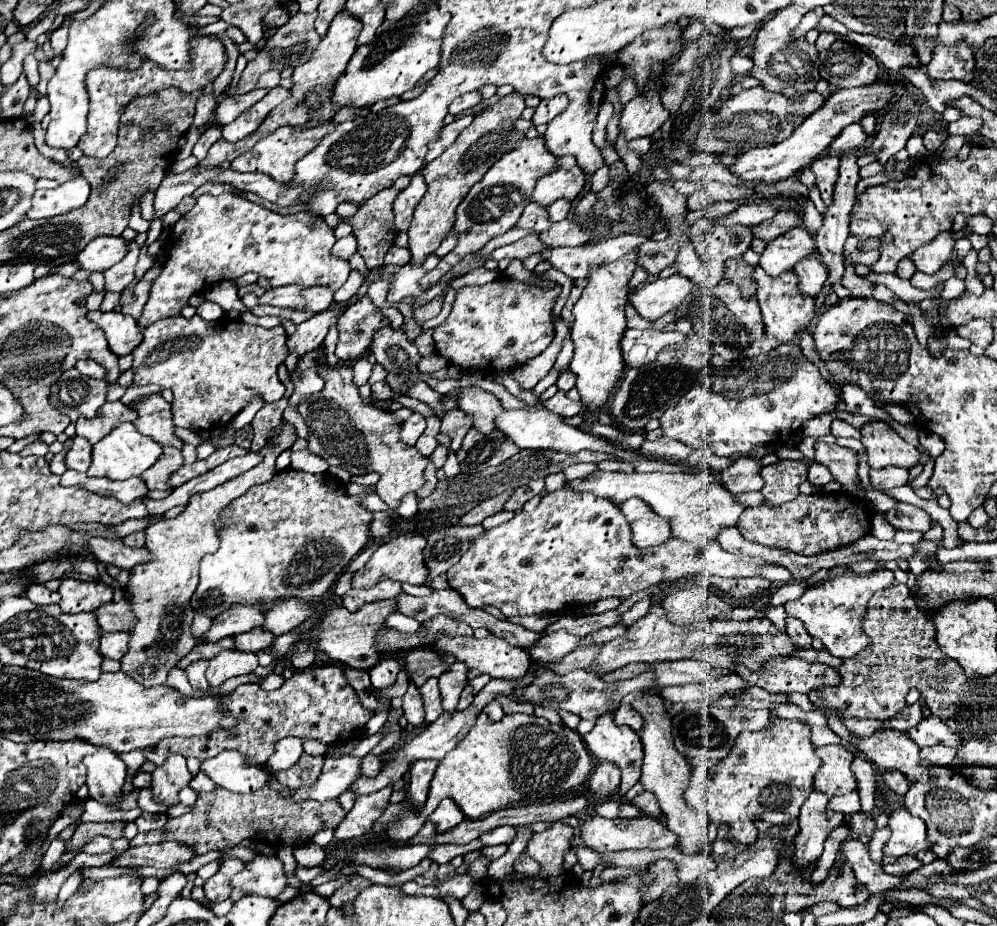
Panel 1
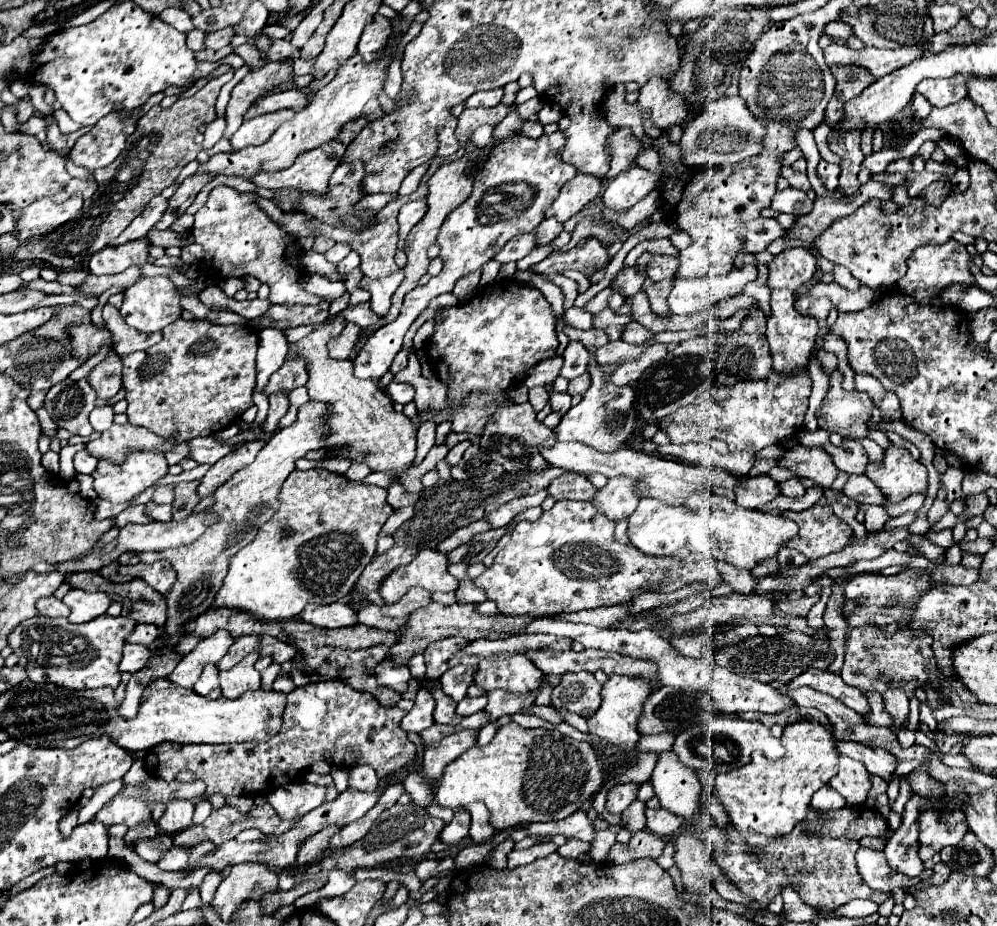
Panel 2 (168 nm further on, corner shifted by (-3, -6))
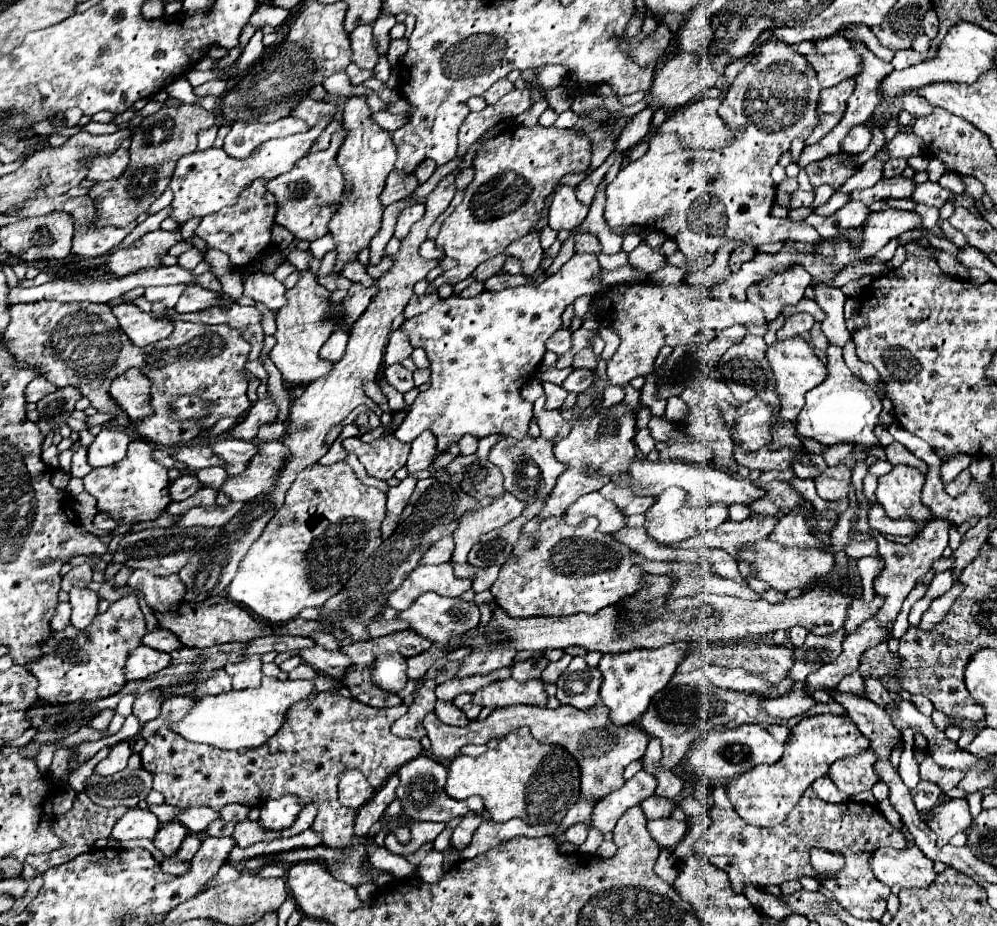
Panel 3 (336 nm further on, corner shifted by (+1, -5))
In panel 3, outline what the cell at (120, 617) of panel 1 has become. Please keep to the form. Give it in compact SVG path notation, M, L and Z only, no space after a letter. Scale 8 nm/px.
M158 628L154 632L146 632L146 636L142 638L142 644L156 648L160 652L172 652L172 650L182 648L180 640L170 630L164 630L164 628Z

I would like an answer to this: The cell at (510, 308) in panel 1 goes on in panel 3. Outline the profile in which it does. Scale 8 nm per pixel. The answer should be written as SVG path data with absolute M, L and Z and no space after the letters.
M574 254L556 274L552 274L550 278L546 278L546 280L544 280L542 284L538 284L538 286L536 286L536 284L524 284L524 286L504 288L504 290L500 290L500 292L484 290L482 294L478 294L478 296L474 296L474 298L450 296L450 298L446 298L446 300L438 300L428 312L418 314L418 316L406 320L406 322L402 324L402 330L406 332L406 336L408 336L408 340L410 340L410 344L412 344L414 348L420 346L420 348L426 350L428 360L430 360L432 376L430 376L430 388L428 388L426 392L420 392L420 394L418 394L418 398L416 398L414 404L410 406L408 416L406 416L404 422L398 426L398 430L394 432L394 436L396 436L400 442L412 442L418 434L422 434L424 430L430 430L430 432L436 436L436 440L438 440L438 450L440 450L440 452L444 452L452 442L458 442L464 434L472 434L472 436L478 438L478 440L480 440L480 438L486 438L486 436L490 436L490 434L508 434L508 436L520 440L520 438L528 432L528 424L530 424L530 420L532 420L532 416L534 416L534 414L532 414L532 404L520 398L520 388L522 388L526 382L532 380L534 372L536 372L538 366L542 364L542 358L544 358L544 354L546 354L546 340L548 340L556 330L560 330L562 312L566 310L566 306L570 306L578 296L594 294L594 292L602 286L598 280L594 280L594 274L596 274L598 270L600 270L600 266L598 266L598 260L596 260L596 254Z

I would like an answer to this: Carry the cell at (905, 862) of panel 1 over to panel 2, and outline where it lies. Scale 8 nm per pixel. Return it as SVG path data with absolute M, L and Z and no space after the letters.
M912 793L902 813L902 827L894 831L894 835L888 839L884 849L892 869L906 873L910 877L916 877L924 869L924 863L918 857L918 847L920 847L918 845L918 831L920 831L918 815L926 809L926 803L928 803L926 797Z

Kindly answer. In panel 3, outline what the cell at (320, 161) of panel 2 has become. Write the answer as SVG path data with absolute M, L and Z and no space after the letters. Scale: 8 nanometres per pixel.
M340 130L338 136L332 136L328 150L306 154L302 160L294 164L290 172L266 182L266 190L272 192L278 202L276 224L288 228L298 240L314 242L328 234L326 224L334 216L340 204L340 196L344 192L344 178L336 166L336 152L342 144L342 138L344 138L344 130Z

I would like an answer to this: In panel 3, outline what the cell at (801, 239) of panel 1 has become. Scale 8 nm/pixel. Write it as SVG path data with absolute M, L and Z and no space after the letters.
M794 264L790 272L778 272L762 280L762 284L754 284L754 288L750 288L748 292L748 300L758 304L764 310L766 320L770 322L782 312L782 306L796 304L804 296L804 290L810 282L812 276L804 268L798 268L798 264Z

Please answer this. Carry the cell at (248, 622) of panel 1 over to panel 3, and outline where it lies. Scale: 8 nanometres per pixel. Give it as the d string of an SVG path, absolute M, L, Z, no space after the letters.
M156 686L156 688L144 692L144 694L140 694L136 698L136 702L134 702L134 714L140 720L140 724L144 724L148 720L154 720L160 714L162 704L170 698L166 694L166 690L168 688L164 688L164 686Z

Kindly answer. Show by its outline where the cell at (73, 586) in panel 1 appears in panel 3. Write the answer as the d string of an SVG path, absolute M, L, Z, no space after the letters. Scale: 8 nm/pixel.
M72 588L70 590L70 604L72 604L70 624L76 628L86 628L92 622L92 618L98 614L100 598L90 588Z

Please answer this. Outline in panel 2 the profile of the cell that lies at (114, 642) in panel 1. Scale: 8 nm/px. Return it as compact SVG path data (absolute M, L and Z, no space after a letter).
M126 643L124 645L124 655L120 661L120 671L122 673L136 673L140 669L144 669L150 661L150 649L144 645L132 645Z

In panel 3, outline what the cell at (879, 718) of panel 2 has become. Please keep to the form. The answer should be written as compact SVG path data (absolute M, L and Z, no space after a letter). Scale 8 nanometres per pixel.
M854 672L854 674L849 674L844 677L844 680L841 680L837 686L837 690L840 692L852 692L858 696L865 697L865 687L864 687L864 678Z

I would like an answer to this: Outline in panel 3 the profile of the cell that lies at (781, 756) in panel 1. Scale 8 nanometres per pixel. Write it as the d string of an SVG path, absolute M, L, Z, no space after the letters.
M820 714L802 718L796 726L790 728L788 742L784 744L784 754L778 764L758 764L752 772L744 772L736 776L728 786L728 798L738 812L738 816L752 826L772 828L774 824L782 824L782 820L790 814L794 804L802 798L802 792L812 786L814 780L828 774L832 762L854 756L870 746L868 738L858 732L856 724L846 716Z

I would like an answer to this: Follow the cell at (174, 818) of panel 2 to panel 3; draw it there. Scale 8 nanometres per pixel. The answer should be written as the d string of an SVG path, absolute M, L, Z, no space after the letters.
M176 820L170 824L162 824L154 836L154 846L162 850L164 856L172 856L180 848L186 834L188 834L186 826Z

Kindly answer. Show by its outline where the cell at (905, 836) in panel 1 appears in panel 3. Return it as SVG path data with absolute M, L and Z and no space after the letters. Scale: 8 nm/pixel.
M954 798L954 800L944 800L934 808L934 818L928 820L928 826L932 832L936 832L938 848L946 846L948 840L964 832L972 822L968 802L964 798Z

